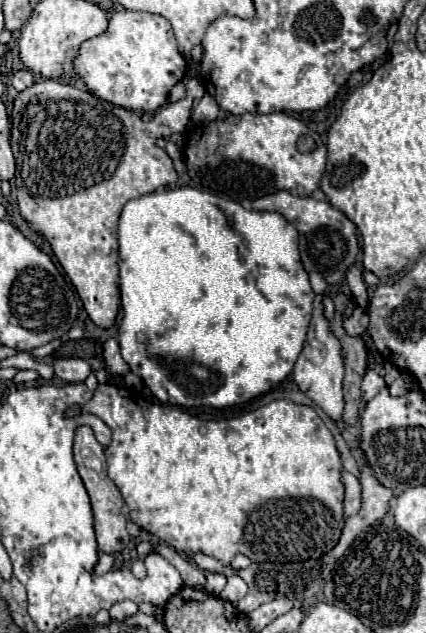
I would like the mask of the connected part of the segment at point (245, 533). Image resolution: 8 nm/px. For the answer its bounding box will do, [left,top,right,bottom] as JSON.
[82,385,344,563]

